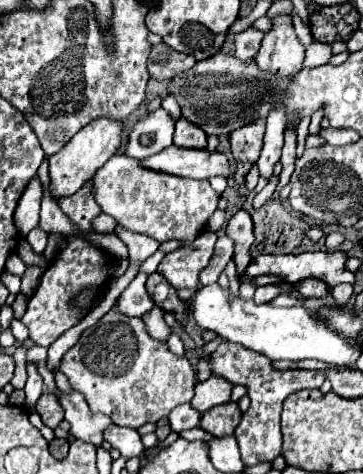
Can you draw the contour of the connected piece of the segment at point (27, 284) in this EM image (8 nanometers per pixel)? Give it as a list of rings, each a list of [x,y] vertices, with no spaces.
[[[28,266],[28,270],[26,270],[24,276],[22,276],[22,288],[20,288],[20,292],[30,298],[32,292],[36,290],[36,286],[40,284],[40,276],[42,276],[42,268],[38,268],[38,266]]]

